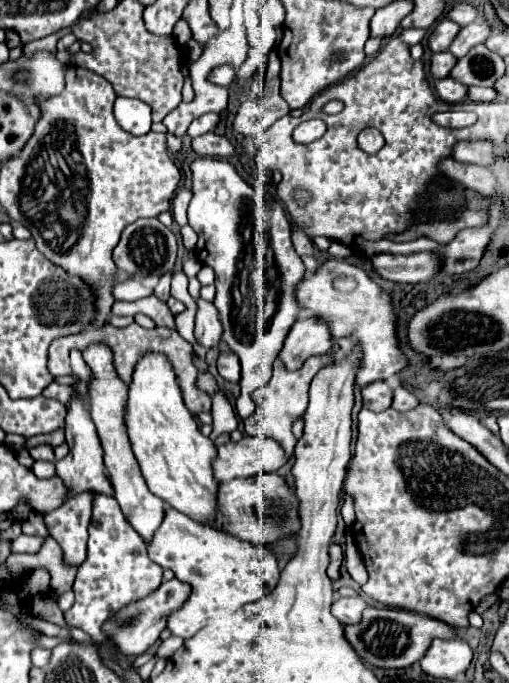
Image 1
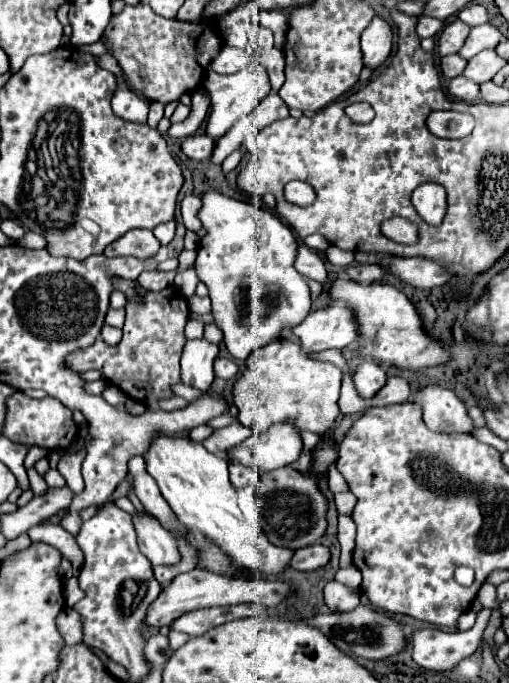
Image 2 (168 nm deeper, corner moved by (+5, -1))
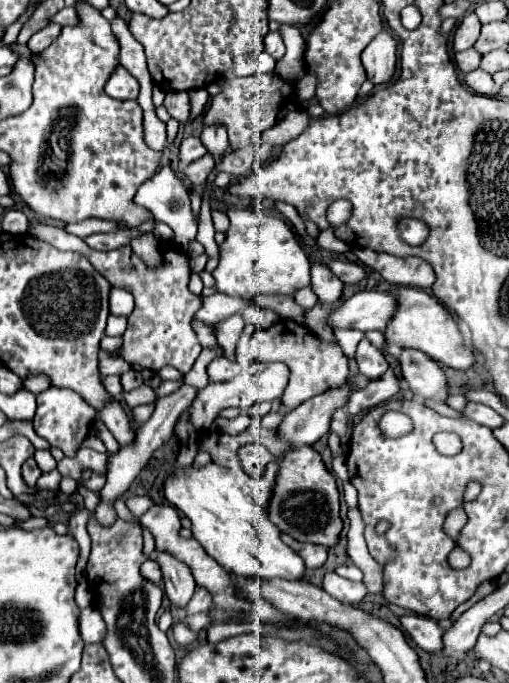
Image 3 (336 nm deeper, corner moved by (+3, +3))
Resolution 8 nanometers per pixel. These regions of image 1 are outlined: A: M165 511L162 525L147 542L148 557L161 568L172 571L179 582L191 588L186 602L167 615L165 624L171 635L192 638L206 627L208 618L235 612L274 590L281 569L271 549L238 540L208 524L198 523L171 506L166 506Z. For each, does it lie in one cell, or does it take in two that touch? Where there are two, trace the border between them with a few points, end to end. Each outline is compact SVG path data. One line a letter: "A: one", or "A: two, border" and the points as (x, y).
A: one

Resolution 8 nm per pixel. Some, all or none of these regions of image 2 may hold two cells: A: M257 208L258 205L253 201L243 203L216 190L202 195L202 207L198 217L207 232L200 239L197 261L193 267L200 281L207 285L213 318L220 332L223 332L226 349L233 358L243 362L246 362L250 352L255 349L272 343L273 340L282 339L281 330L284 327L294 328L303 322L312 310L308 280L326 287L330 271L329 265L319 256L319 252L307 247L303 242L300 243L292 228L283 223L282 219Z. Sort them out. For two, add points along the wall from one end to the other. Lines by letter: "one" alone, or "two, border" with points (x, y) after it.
A: two, border (299, 242), (294, 265), (307, 280)

